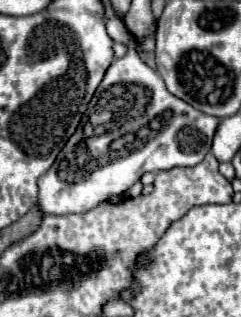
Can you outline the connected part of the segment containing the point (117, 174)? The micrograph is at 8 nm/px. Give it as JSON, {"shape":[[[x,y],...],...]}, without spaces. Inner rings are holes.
{"shape":[[[118,17],[108,19],[106,27],[116,41],[128,45],[128,53],[108,67],[82,115],[82,135],[78,135],[76,129],[54,165],[40,177],[36,209],[40,207],[42,215],[88,213],[110,197],[122,195],[148,171],[158,173],[174,167],[198,165],[212,147],[220,119],[204,115],[190,103],[174,97],[160,75],[138,57],[126,27]]]}

